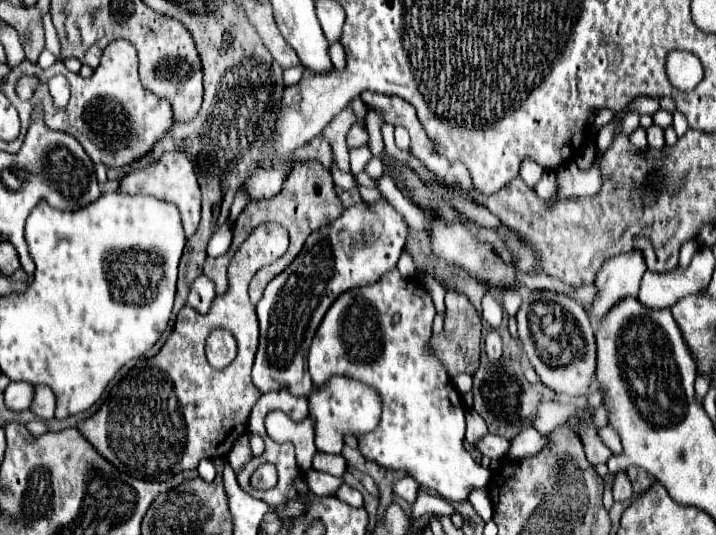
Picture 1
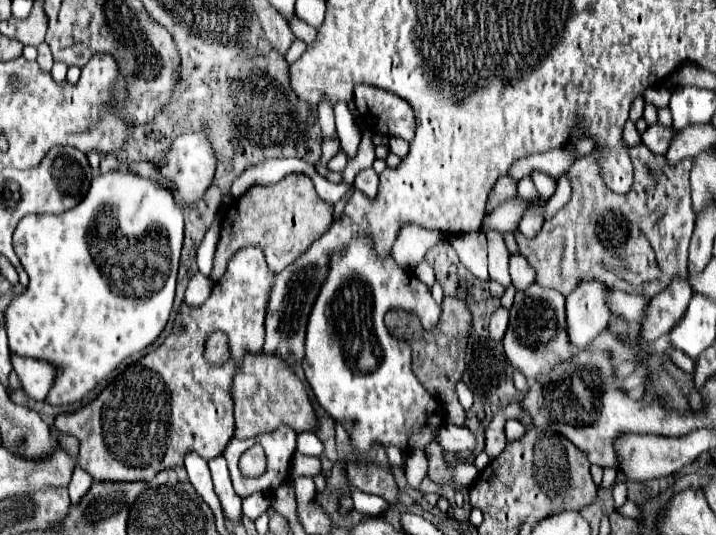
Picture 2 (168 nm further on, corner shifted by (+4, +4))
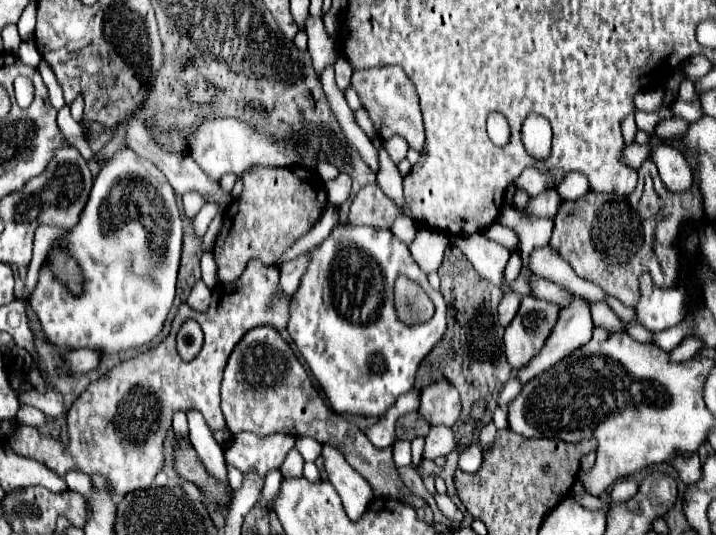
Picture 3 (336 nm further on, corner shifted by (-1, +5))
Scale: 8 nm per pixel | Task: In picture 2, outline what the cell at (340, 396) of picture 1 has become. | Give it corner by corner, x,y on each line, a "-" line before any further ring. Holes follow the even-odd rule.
299,433
297,435
297,451
303,455
319,457
323,453
323,443
315,433

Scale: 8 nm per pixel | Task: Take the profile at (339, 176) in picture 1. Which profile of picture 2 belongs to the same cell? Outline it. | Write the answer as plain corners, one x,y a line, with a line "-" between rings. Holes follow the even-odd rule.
323,99
319,103
319,125
321,125
321,131
323,131
323,137
333,137
335,135
335,121
333,121
333,107
327,99

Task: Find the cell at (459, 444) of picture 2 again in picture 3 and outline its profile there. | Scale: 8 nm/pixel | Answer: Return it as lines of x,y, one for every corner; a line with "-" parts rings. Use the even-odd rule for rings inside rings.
432,426
428,436
426,436
426,448
424,448
424,458
426,460
436,460
440,456
448,456
452,450
456,450
456,434
448,426

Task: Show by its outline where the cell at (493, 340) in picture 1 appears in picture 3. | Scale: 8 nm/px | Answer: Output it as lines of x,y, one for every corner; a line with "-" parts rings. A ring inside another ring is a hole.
506,292
502,302
498,304
498,322
502,322
502,326
508,326
514,318
514,314
518,312
520,306
520,298
514,292

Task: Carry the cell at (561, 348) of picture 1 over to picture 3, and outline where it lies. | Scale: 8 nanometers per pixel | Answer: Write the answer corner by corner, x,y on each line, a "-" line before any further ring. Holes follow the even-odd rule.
534,296
520,300
520,310
504,332
506,358
514,370
528,366
534,354
542,350
548,334
554,330
560,310
558,304

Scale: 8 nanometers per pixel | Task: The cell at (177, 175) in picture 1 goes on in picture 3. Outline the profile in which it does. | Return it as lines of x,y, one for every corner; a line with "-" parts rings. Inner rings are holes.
218,118
214,122
204,122
188,138
186,150
192,156
192,160
202,168
202,172
206,172
206,176
210,180
220,180
226,172
234,172
234,174
242,176
250,166
256,166
256,164
260,164
260,166
294,166
294,164
298,164
296,152
270,142
270,138
262,130
256,130
236,118

